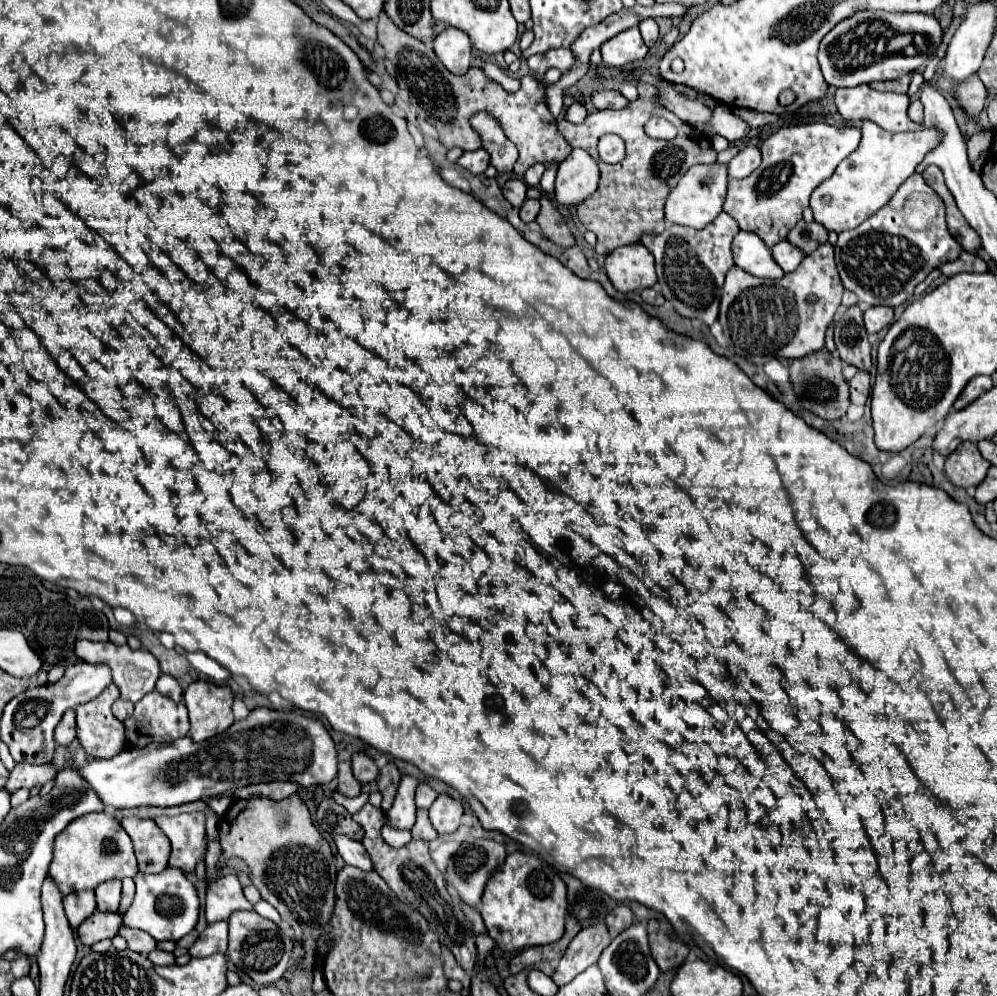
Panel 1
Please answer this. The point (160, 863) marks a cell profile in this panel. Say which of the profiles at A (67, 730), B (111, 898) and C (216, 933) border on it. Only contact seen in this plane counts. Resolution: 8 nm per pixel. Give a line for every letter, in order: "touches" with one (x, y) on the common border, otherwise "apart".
A: apart
B: apart
C: apart

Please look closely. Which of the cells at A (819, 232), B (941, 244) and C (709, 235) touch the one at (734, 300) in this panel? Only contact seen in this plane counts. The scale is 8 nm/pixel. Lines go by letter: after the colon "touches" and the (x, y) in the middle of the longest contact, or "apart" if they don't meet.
A: touches (817, 247)
B: touches (837, 270)
C: touches (721, 293)

